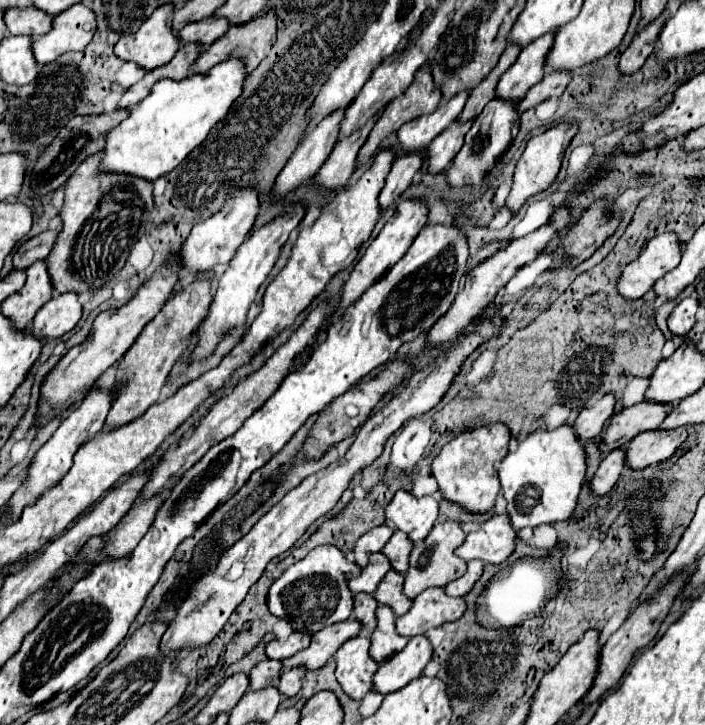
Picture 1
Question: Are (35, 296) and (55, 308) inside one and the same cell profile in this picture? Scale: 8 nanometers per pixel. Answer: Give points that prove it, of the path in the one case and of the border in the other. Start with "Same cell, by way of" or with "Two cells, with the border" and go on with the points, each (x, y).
Two cells, with the border (28, 329), (28, 327), (31, 326), (31, 324), (33, 323), (33, 318), (41, 309), (41, 306), (44, 306), (54, 295), (57, 294)

